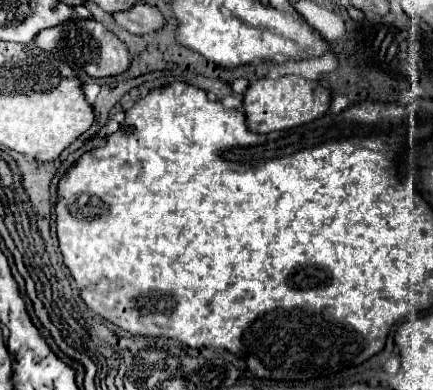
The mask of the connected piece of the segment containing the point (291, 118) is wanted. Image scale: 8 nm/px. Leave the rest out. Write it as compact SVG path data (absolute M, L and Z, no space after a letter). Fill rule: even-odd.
M286 74L278 80L260 78L252 82L244 94L244 114L248 128L254 134L268 134L274 130L288 130L294 126L308 124L326 114L330 106L330 92L316 80L304 80L300 76Z

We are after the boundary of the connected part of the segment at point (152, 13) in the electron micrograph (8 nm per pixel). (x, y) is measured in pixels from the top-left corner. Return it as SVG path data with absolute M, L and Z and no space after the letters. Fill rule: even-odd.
M136 2L136 4L130 6L128 10L112 14L112 18L114 18L114 22L120 24L124 30L128 30L128 32L132 32L132 34L138 34L138 36L142 36L142 34L146 36L146 34L158 30L158 28L164 24L162 14L160 14L156 8L148 6L146 2Z

